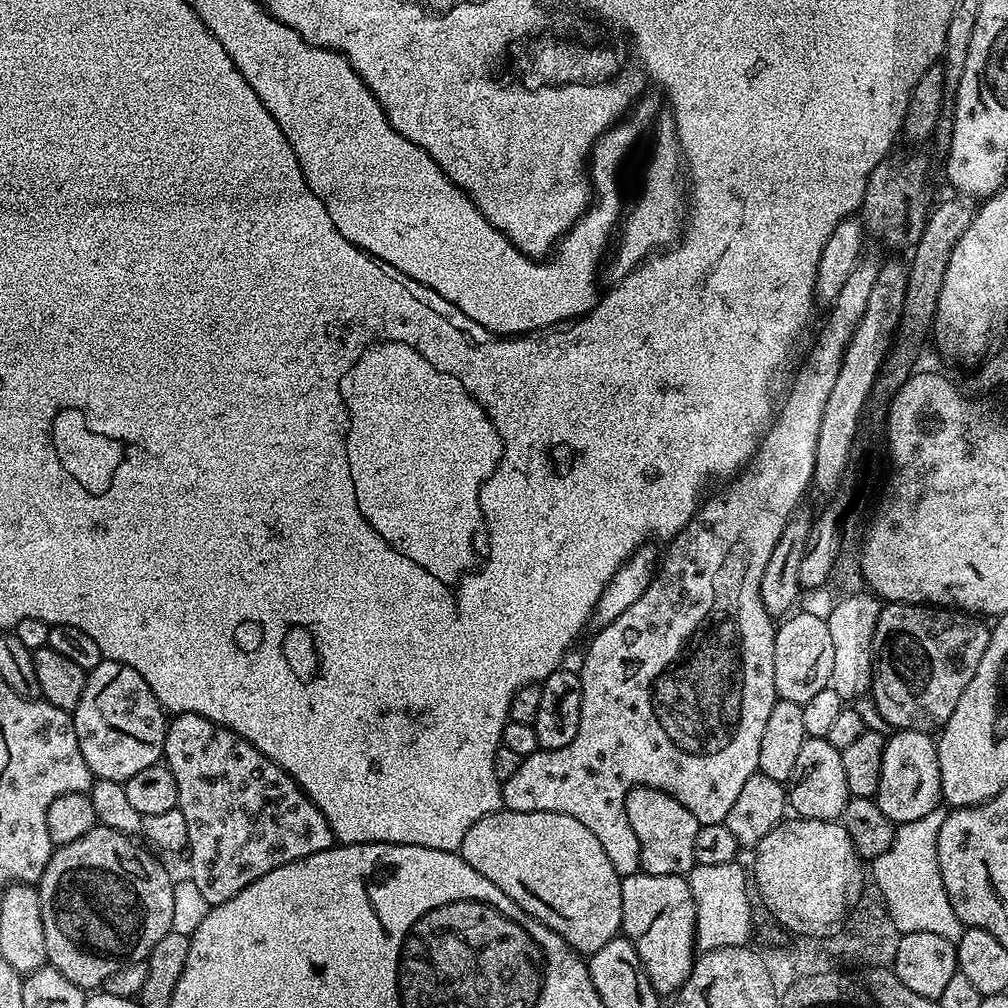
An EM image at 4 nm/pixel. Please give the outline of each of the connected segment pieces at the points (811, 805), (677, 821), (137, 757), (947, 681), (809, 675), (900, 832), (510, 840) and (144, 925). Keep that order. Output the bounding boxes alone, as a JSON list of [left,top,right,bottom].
[[786,736,850,821],[626,788,700,877],[71,659,166,782],[870,603,989,734],[774,612,834,705],[871,806,964,942],[458,812,622,952],[38,826,174,990]]

